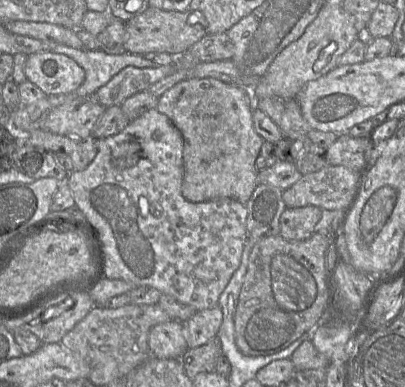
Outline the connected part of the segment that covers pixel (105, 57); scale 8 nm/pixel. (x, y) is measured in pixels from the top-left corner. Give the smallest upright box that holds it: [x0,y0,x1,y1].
[52,44,159,98]

